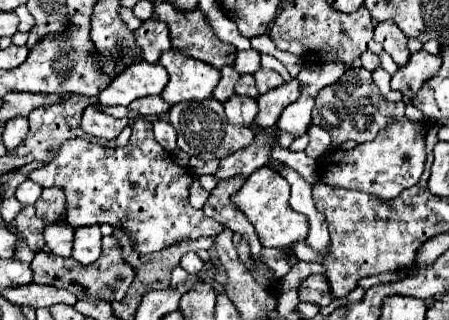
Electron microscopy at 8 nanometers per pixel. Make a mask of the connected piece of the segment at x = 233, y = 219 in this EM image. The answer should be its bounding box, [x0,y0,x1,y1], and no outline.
[203,176,263,262]

